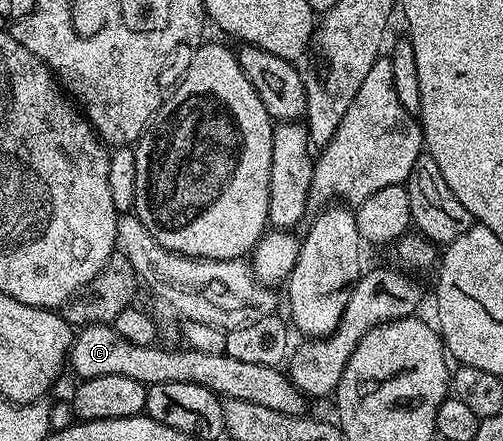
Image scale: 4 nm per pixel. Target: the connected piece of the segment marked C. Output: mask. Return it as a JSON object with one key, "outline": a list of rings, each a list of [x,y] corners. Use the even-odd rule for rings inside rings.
{"outline":[[[103,322],[84,324],[81,327],[81,330],[78,330],[78,333],[72,339],[72,349],[68,352],[67,360],[67,365],[70,370],[77,374],[77,379],[83,380],[94,376],[130,376],[130,380],[138,380],[147,387],[154,384],[197,382],[213,390],[213,392],[220,395],[221,399],[241,398],[242,400],[250,400],[254,404],[262,404],[262,408],[270,408],[278,412],[299,415],[305,413],[304,402],[306,403],[306,395],[292,383],[291,378],[288,377],[283,369],[267,366],[266,364],[242,364],[242,360],[234,360],[234,356],[225,353],[211,354],[210,352],[198,352],[191,348],[167,350],[163,344],[154,346],[130,344],[130,340],[125,340],[122,336],[118,336],[115,325]]]}

